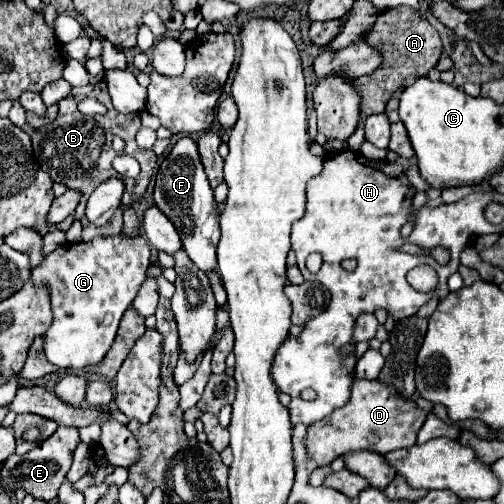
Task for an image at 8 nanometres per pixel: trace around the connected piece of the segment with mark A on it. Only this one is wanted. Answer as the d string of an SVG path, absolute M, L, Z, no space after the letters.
M405 6L379 12L373 28L365 34L365 42L381 54L383 62L371 76L363 76L363 78L355 80L355 84L353 84L353 88L361 96L361 118L359 118L357 130L347 140L347 148L353 150L353 152L357 152L359 146L363 144L363 140L365 140L363 120L369 114L383 112L391 94L395 90L399 90L403 86L403 82L409 80L409 76L413 76L413 78L427 76L427 72L437 64L437 60L443 52L439 32L419 12L413 12L413 8L405 8Z

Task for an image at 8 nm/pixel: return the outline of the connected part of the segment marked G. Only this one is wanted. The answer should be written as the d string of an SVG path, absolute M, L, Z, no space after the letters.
M107 236L97 238L93 242L79 242L79 244L67 244L51 252L43 258L39 266L33 268L31 280L35 286L47 286L49 298L51 298L51 310L53 310L53 324L49 326L47 334L43 336L43 352L51 364L55 364L61 370L81 370L85 366L99 364L107 350L113 344L113 338L117 334L119 320L123 312L129 308L133 298L137 296L141 284L145 282L145 270L151 264L151 248L143 236L137 238L125 238L119 236Z

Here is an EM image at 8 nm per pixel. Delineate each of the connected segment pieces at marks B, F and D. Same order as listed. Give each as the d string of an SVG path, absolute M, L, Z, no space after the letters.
M103 80L95 84L95 90L89 94L89 98L95 98L101 104L105 104L107 114L91 116L91 118L83 116L77 110L79 96L75 96L75 98L65 98L65 100L57 102L59 114L47 126L41 126L35 130L25 124L25 128L23 128L33 140L33 154L37 158L41 170L47 172L53 182L77 184L77 188L81 188L81 192L83 192L83 202L87 202L87 198L95 190L95 184L101 184L103 180L115 176L115 170L111 166L111 162L115 158L115 150L111 148L111 136L113 134L121 136L125 140L125 154L137 156L139 148L135 144L135 134L141 128L137 114L121 114L115 110L115 106L111 104L109 92L107 92L107 84Z
M183 136L175 142L171 152L165 156L155 178L155 206L173 222L177 228L183 248L189 258L205 272L211 272L215 264L215 248L221 238L219 228L219 204L215 202L213 188L207 180L205 168L199 158L197 144L191 136Z
M355 378L351 384L349 402L343 408L333 410L327 418L317 420L309 426L305 436L307 456L317 466L327 466L345 452L369 450L377 454L387 454L399 448L409 448L415 444L417 432L425 418L427 412L419 410L413 400L397 398L393 388L385 388L385 384L377 380Z

